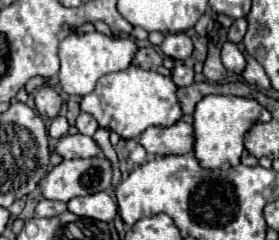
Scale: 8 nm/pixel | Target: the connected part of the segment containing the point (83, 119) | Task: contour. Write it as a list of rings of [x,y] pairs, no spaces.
[[[81,112],[81,114],[77,116],[77,130],[79,130],[81,134],[93,136],[97,128],[99,128],[99,126],[97,126],[97,120],[95,120],[91,114],[85,114],[85,112]]]

